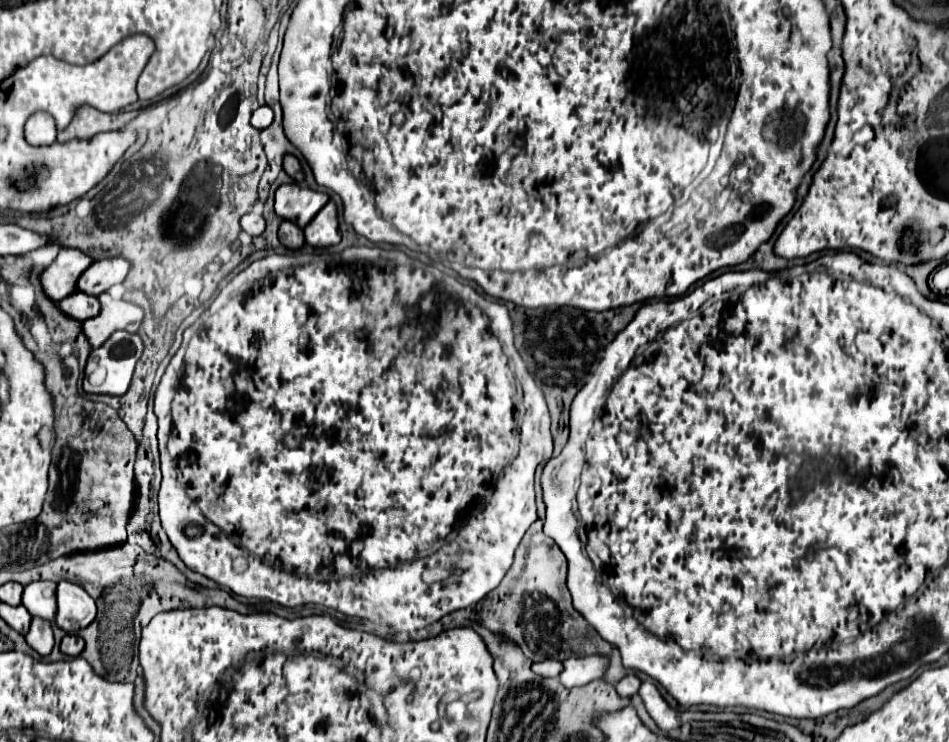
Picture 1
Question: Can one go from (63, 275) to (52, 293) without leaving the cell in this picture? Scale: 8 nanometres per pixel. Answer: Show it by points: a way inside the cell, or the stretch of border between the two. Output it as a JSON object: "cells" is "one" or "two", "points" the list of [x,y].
{"cells":"one","points":[[51,281]]}

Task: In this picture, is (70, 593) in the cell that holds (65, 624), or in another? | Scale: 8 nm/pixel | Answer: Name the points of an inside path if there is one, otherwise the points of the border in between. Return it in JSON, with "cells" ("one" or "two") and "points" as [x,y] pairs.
{"cells":"one","points":[[62,621]]}

